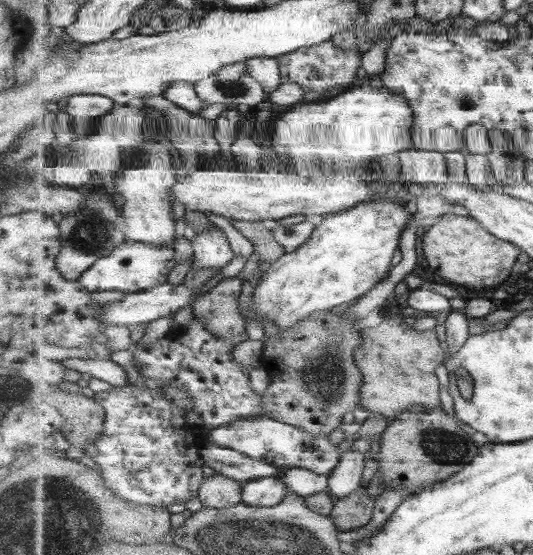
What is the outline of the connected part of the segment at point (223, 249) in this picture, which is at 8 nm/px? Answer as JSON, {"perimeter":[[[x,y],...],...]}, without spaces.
{"perimeter":[[[207,228],[205,231],[200,231],[193,237],[191,244],[194,249],[193,269],[213,268],[218,270],[217,274],[235,257],[228,235],[221,228]]]}

